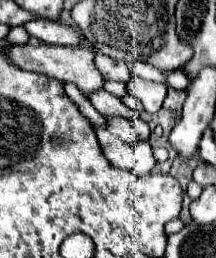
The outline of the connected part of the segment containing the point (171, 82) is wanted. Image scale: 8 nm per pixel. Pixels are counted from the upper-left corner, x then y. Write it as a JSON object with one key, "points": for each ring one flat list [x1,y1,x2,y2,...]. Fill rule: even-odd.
{"points":[[170,70,170,72,164,72,166,74,166,84,170,88,176,88,176,90,186,90,188,86,188,78,182,70]]}

